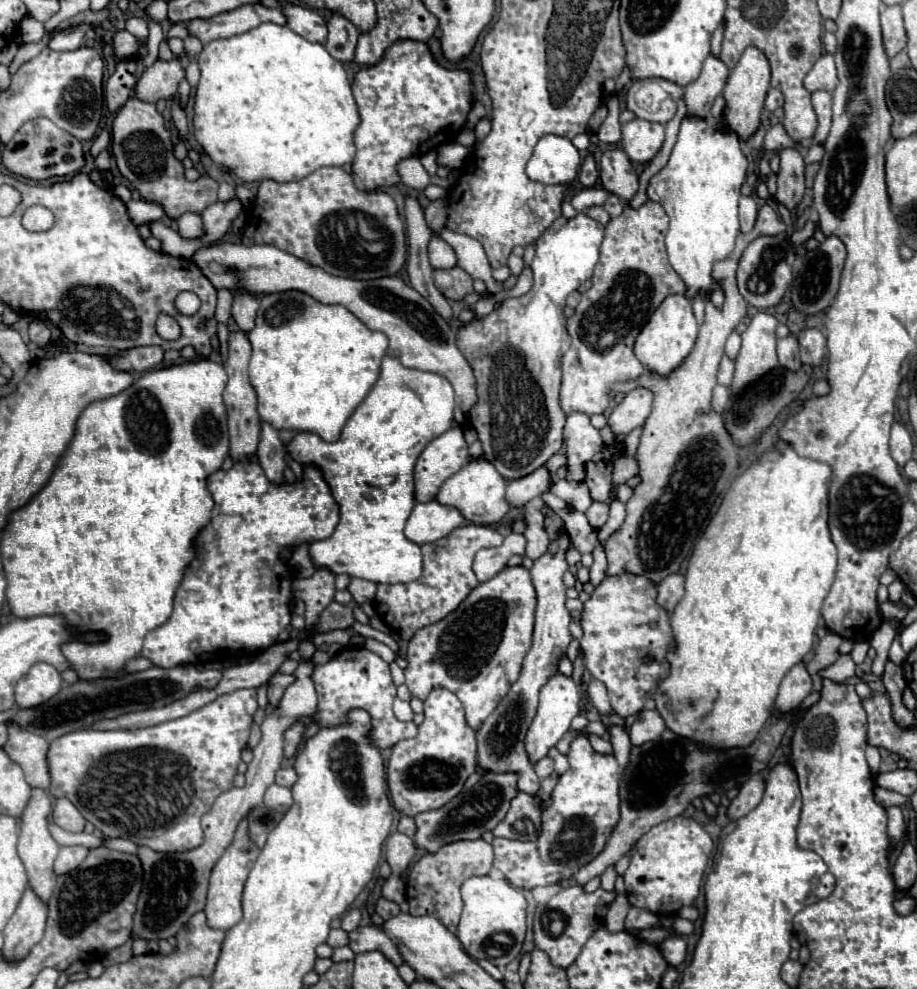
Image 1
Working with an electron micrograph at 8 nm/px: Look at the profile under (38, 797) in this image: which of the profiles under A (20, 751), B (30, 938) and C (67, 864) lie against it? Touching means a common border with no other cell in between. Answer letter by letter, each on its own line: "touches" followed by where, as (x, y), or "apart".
A: touches (40, 788)
B: touches (37, 896)
C: touches (53, 863)

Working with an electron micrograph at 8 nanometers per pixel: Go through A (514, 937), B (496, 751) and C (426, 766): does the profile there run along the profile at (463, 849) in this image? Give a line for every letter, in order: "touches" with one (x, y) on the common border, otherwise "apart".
A: touches (462, 884)
B: apart
C: apart

